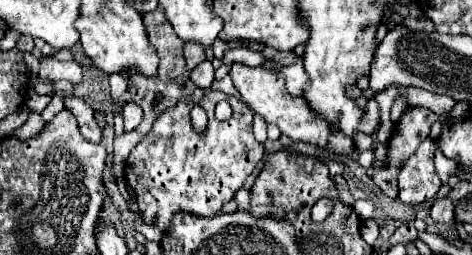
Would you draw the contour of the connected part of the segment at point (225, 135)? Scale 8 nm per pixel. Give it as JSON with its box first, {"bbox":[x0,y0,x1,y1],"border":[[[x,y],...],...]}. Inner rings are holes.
{"bbox":[125,90,263,230],"border":[[[211,90],[197,104],[207,112],[209,118],[203,134],[197,132],[191,124],[191,110],[195,106],[193,98],[181,98],[177,106],[167,108],[163,114],[159,114],[159,118],[153,122],[151,132],[127,158],[125,178],[137,194],[143,222],[153,224],[161,230],[167,230],[175,212],[215,216],[219,208],[229,202],[245,184],[247,176],[263,158],[263,144],[259,144],[253,136],[253,112],[241,100],[221,90]],[[221,100],[227,100],[233,108],[233,116],[225,122],[217,120],[213,114],[215,104]]]}

